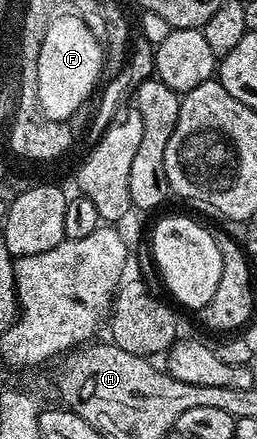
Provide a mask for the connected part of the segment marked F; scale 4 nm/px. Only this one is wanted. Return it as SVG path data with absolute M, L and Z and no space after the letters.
M64 17L64 21L55 21L52 29L46 31L41 41L41 49L37 53L37 81L39 102L47 118L71 122L73 120L71 117L87 103L88 96L92 92L93 94L97 92L101 84L100 72L104 69L104 49L100 45L103 45L101 38L96 37L94 31L86 27L86 23L72 21L72 17Z

